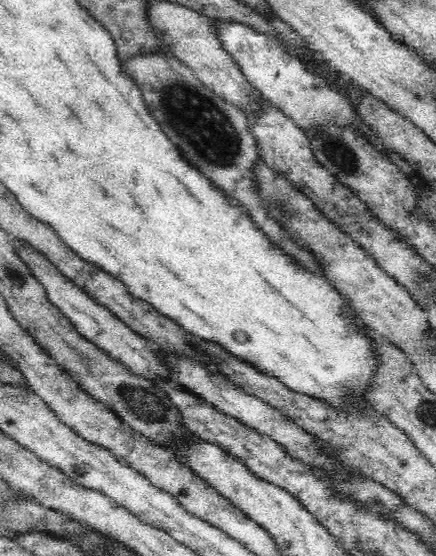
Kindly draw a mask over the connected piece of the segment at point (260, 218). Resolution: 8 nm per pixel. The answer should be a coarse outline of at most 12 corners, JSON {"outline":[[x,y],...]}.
{"outline":[[171,54],[128,73],[184,159],[299,264],[318,257],[260,204],[247,113]]}

